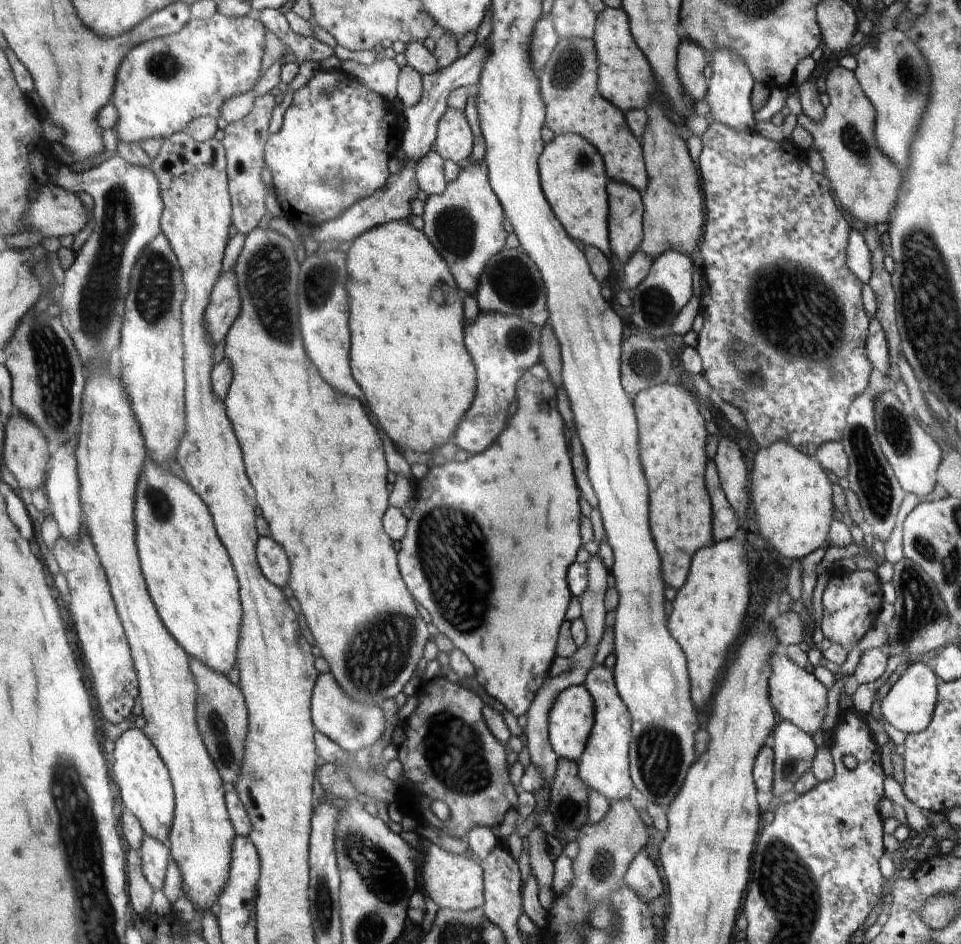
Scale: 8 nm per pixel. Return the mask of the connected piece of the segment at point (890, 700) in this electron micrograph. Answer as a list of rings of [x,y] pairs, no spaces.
[[[916,660],[900,679],[890,688],[888,695],[881,701],[882,717],[889,722],[896,731],[918,733],[925,730],[933,721],[933,714],[938,702],[938,686],[940,678],[935,670],[926,666],[923,660]]]

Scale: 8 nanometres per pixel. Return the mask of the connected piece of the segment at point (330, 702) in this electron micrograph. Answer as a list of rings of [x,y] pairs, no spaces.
[[[330,672],[320,674],[317,685],[314,686],[313,721],[318,732],[338,744],[342,750],[355,755],[364,755],[370,744],[380,740],[380,736],[384,734],[382,708],[346,696],[346,692],[338,686],[338,682],[334,682]]]

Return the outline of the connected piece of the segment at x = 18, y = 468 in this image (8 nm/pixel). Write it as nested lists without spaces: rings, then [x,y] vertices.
[[[16,412],[6,425],[7,438],[1,462],[16,476],[21,488],[32,492],[43,489],[48,480],[48,468],[51,468],[52,455],[48,450],[49,439],[46,434],[31,420]]]

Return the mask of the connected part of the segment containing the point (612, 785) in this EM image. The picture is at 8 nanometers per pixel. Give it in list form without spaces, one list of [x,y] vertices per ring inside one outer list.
[[[606,666],[591,668],[583,686],[598,698],[598,726],[594,726],[594,738],[590,738],[590,750],[580,760],[580,778],[592,791],[598,792],[608,801],[624,801],[632,790],[631,766],[628,766],[628,744],[630,744],[630,712],[614,684],[616,676]]]

